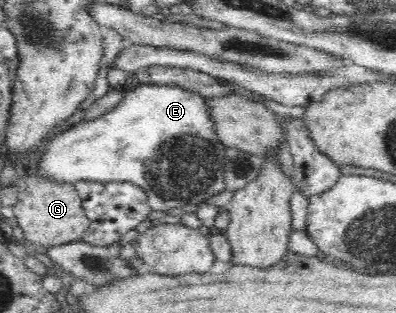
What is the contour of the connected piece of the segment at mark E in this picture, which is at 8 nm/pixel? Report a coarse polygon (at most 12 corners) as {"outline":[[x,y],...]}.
{"outline":[[129,84],[35,175],[134,183],[156,211],[225,190],[204,98]]}

